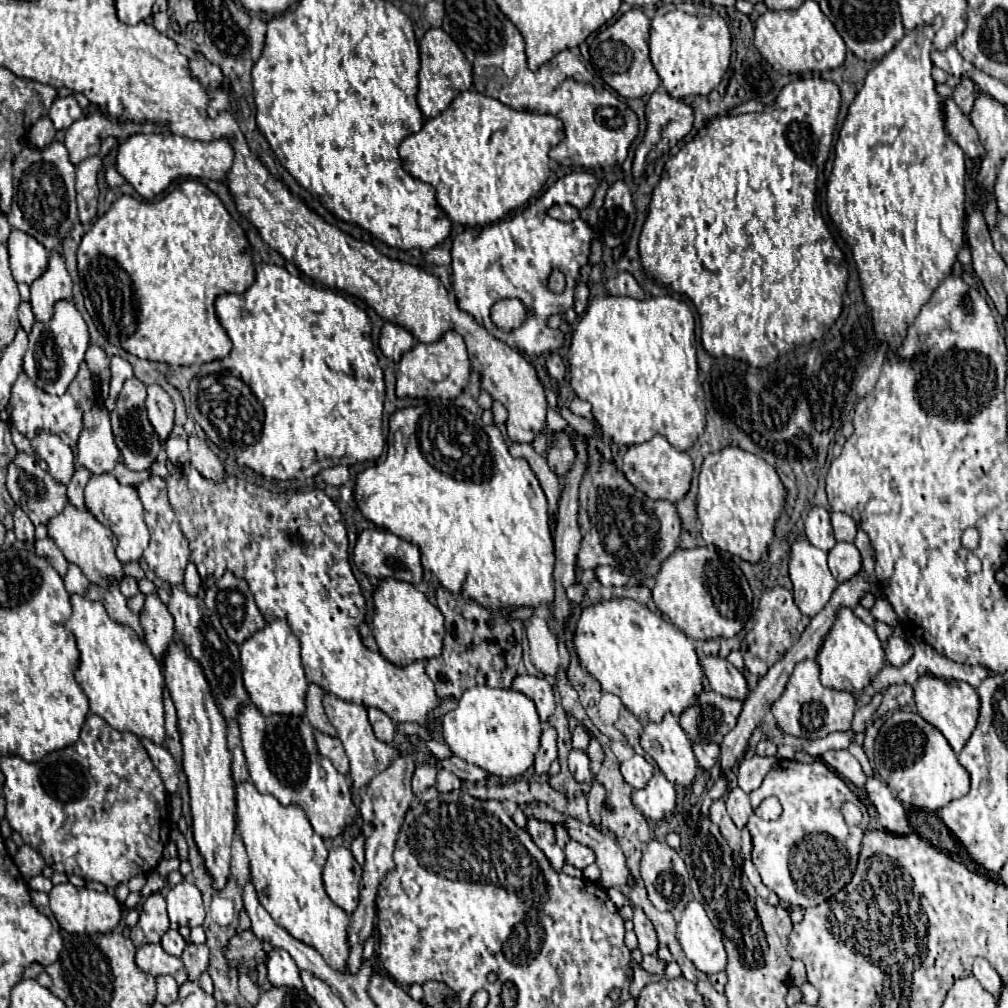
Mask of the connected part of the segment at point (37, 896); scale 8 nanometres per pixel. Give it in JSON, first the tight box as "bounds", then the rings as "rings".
{"bounds":[30,891,52,917],"rings":[[[30,891],[30,895],[32,895],[34,907],[36,907],[40,913],[52,917],[52,911],[50,911],[50,907],[48,907],[48,895],[46,895],[46,893],[40,893],[40,891]]]}

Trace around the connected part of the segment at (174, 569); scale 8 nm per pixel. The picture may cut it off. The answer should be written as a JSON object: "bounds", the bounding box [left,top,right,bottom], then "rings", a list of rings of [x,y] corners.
{"bounds":[138,475,188,585],"rings":[[[152,475],[150,479],[146,479],[144,483],[140,483],[138,487],[138,495],[142,499],[144,511],[146,511],[146,525],[150,529],[150,545],[144,551],[144,559],[148,563],[148,567],[164,581],[168,581],[170,585],[174,583],[184,583],[184,571],[188,565],[188,541],[182,535],[180,527],[178,527],[178,519],[174,515],[174,509],[170,507],[168,495],[166,495],[166,479]]]}

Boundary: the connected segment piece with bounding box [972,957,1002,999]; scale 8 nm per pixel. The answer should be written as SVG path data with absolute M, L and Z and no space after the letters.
M978 957L978 959L974 961L972 975L980 981L980 985L982 985L988 993L992 993L992 995L998 999L1000 989L1002 989L1002 979L1000 979L1000 975L996 973L996 969L994 969L986 959Z

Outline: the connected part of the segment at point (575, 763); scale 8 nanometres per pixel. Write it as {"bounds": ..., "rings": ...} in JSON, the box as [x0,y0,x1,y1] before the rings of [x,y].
{"bounds":[568,749,592,783],"rings":[[[572,749],[570,757],[568,757],[568,767],[570,767],[572,777],[578,783],[590,783],[590,779],[592,779],[592,775],[590,775],[590,759],[588,759],[588,755],[584,751]]]}

